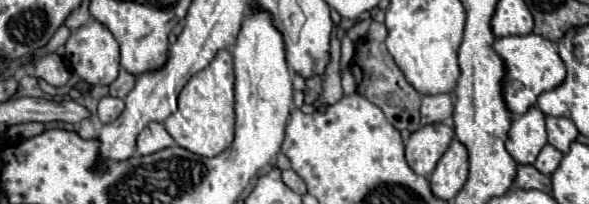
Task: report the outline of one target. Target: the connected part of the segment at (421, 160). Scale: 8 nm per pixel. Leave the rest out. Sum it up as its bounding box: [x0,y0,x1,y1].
[406,123,454,177]

